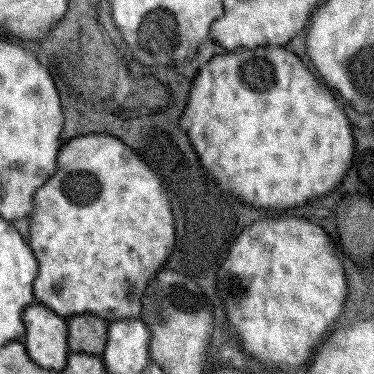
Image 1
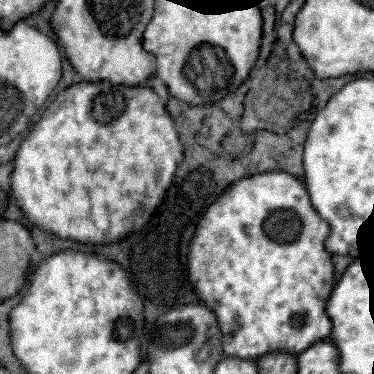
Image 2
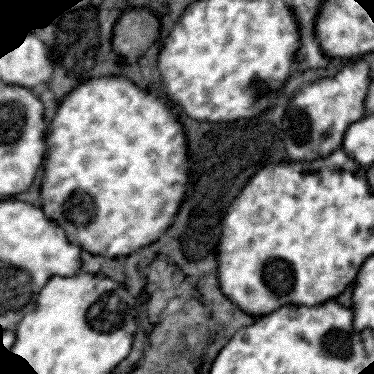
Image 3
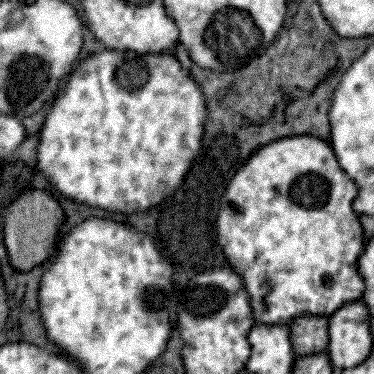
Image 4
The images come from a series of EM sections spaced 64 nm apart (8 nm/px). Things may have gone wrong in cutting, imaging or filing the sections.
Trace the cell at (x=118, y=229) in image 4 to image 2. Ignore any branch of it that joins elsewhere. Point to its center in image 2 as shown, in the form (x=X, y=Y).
(x=77, y=331)

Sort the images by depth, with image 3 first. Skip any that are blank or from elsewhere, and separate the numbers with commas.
3, 1, 2, 4

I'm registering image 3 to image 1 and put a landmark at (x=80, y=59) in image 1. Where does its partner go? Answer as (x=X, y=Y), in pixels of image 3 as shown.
(x=180, y=355)

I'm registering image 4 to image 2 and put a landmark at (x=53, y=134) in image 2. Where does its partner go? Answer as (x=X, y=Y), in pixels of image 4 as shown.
(x=79, y=102)

